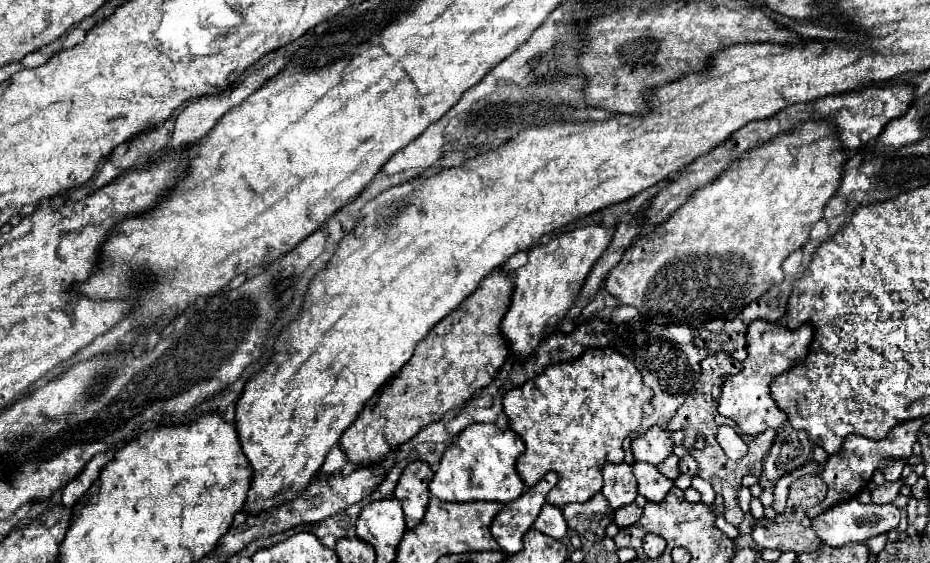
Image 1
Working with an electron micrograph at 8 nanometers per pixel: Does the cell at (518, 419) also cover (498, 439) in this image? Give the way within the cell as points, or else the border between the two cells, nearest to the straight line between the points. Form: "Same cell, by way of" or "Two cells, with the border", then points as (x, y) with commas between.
Two cells, with the border (509, 427), (525, 441), (525, 451), (517, 458), (516, 467), (526, 487)

